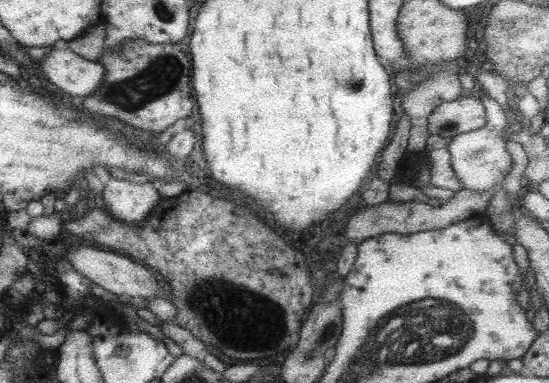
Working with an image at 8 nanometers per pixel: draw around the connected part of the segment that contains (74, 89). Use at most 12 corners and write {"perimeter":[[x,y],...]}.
{"perimeter":[[71,50],[36,66],[59,90],[89,96],[104,70]]}

